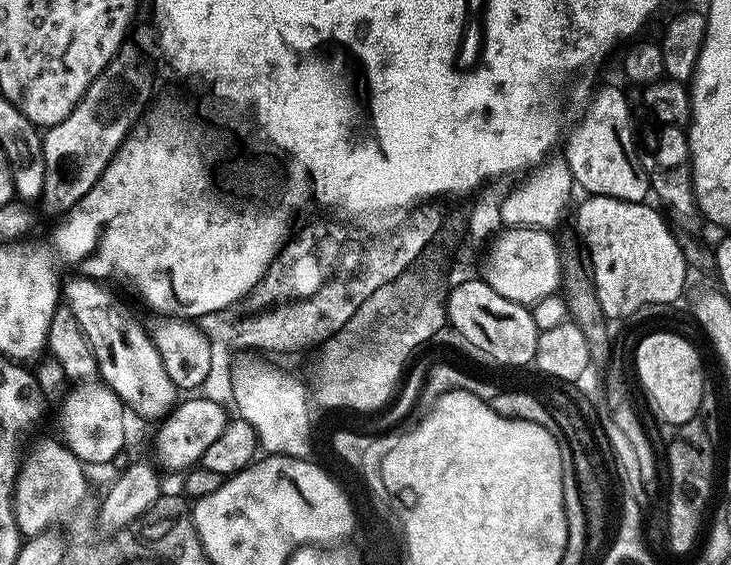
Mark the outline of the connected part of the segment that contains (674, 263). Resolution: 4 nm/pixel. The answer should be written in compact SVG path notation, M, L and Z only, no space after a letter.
M594 195L584 199L588 200L581 202L576 218L588 243L587 259L596 297L609 321L632 316L647 304L672 304L685 295L684 279L690 268L680 248L680 240L651 208L651 203L635 204Z

